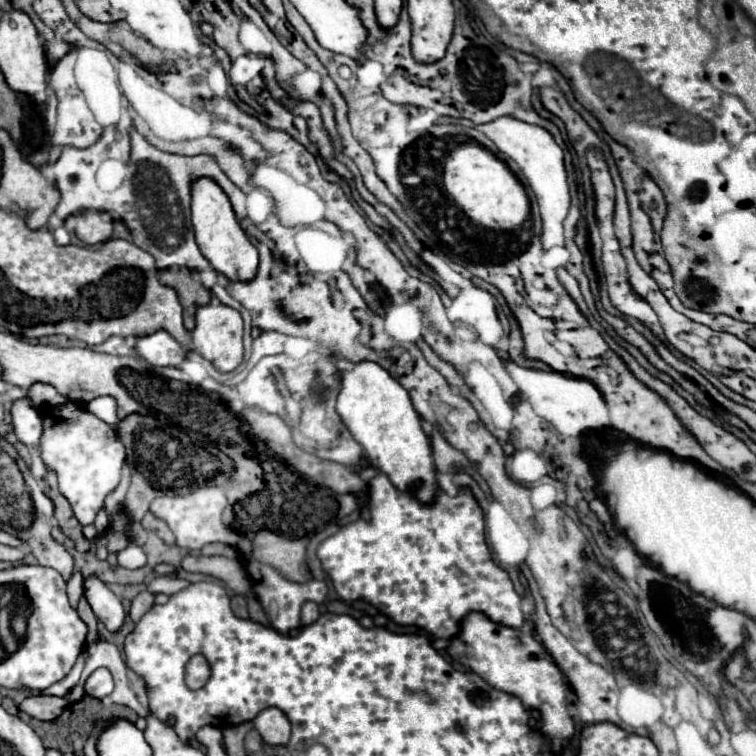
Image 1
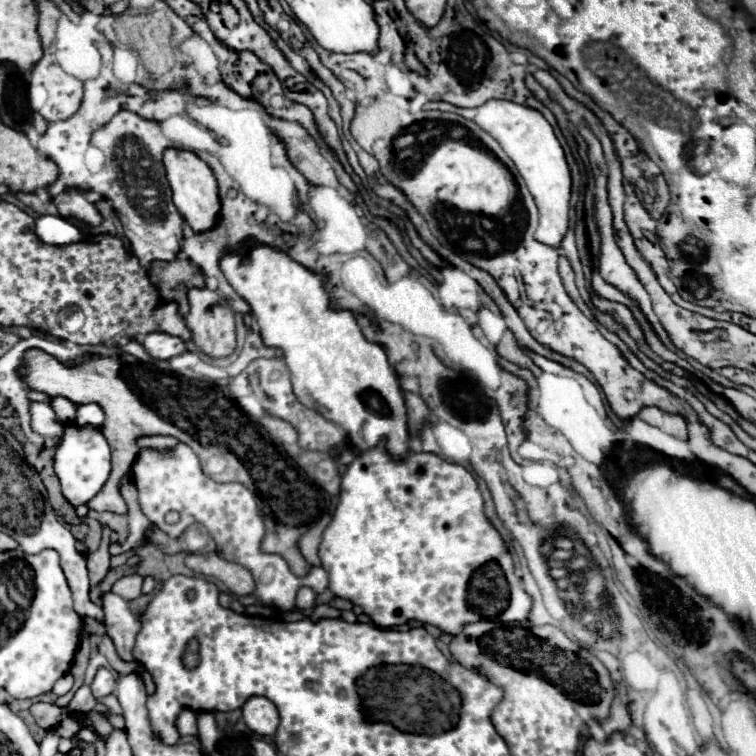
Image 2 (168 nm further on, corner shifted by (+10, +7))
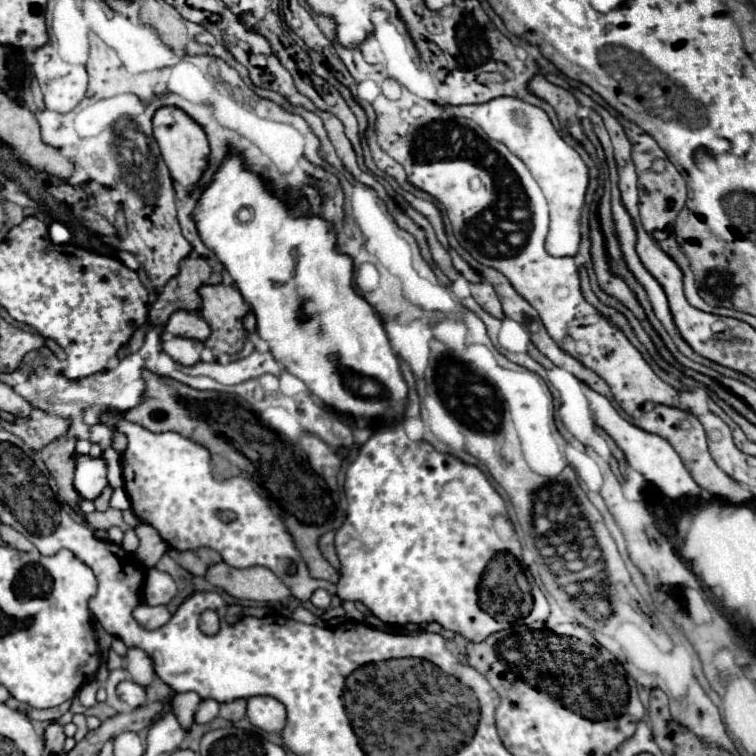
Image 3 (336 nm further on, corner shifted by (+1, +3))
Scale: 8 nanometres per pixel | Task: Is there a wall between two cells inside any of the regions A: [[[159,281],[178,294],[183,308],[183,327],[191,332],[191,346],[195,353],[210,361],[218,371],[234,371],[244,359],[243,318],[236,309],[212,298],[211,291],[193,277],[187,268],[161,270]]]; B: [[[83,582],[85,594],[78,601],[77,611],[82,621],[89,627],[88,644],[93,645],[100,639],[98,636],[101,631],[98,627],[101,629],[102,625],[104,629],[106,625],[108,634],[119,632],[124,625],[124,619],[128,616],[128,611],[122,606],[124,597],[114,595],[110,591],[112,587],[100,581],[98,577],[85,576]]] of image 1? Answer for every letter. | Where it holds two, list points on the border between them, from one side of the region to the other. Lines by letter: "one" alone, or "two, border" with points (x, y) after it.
A: two, border (212, 298), (194, 313), (194, 326), (191, 332)
B: two, border (85, 594), (87, 602), (100, 625)

